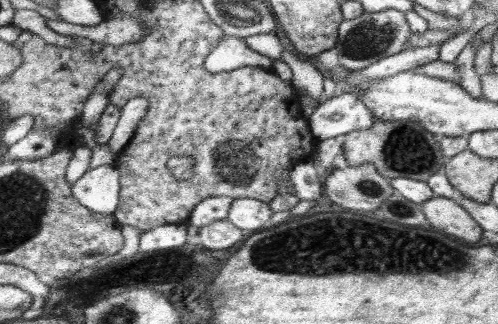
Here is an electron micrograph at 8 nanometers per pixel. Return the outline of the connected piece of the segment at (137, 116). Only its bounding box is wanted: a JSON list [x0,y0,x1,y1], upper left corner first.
[108,98,149,155]

